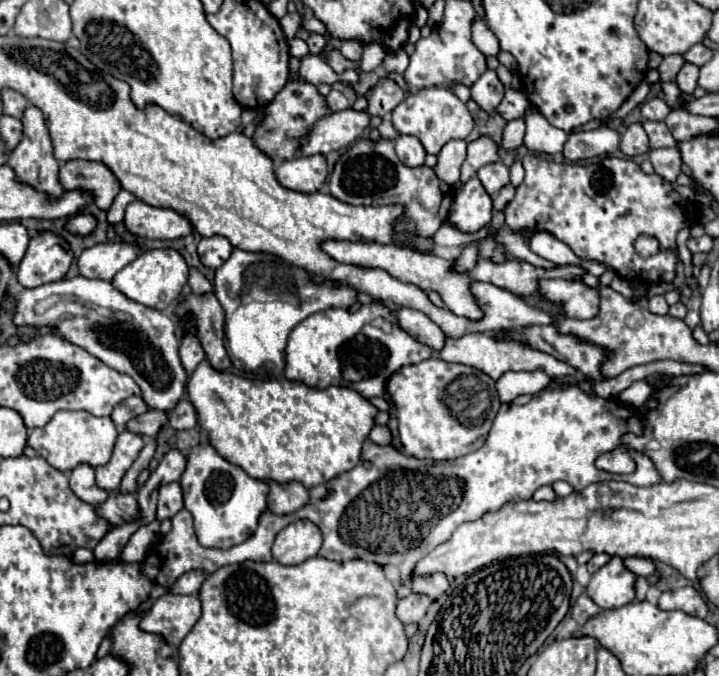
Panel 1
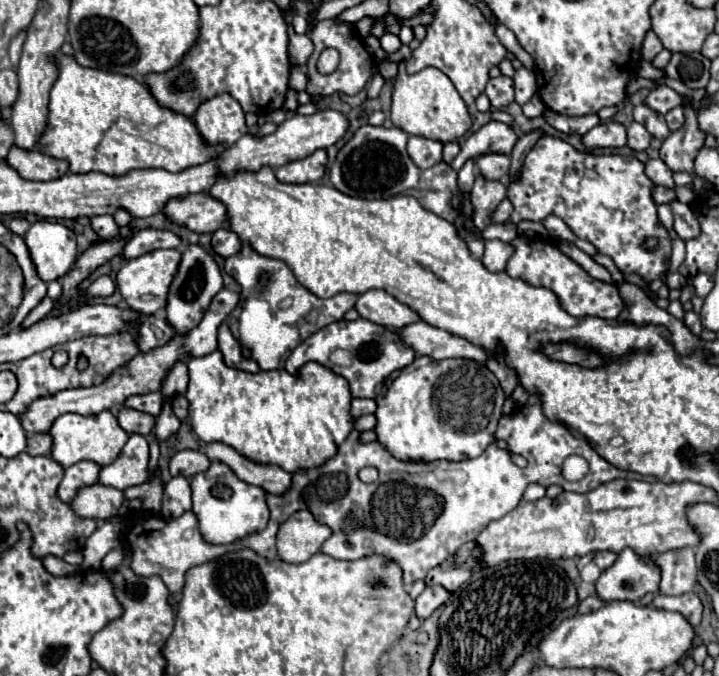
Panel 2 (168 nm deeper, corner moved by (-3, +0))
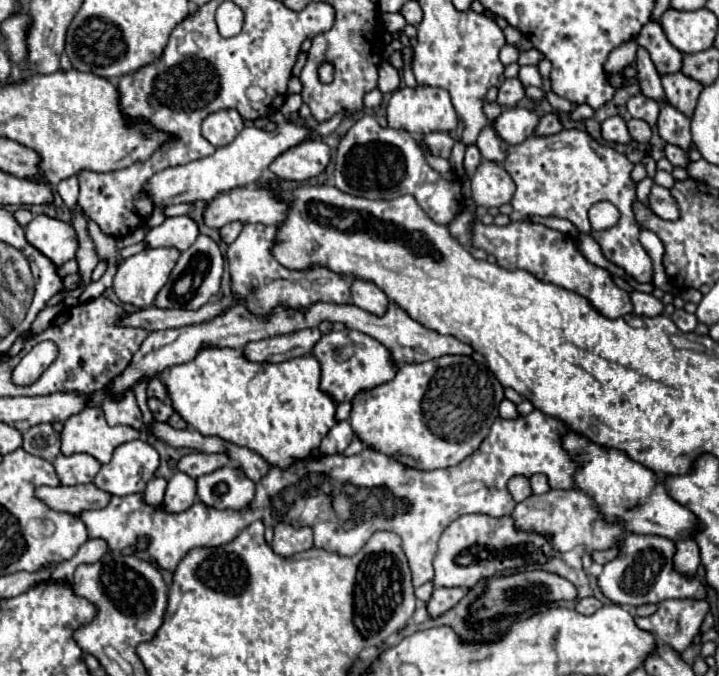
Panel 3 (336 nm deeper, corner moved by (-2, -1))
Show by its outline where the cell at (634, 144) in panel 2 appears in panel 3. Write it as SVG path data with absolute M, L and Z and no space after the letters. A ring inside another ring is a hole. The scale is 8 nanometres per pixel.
M631 118L631 120L627 122L627 126L629 126L629 134L631 134L631 138L633 138L635 142L639 142L639 144L647 144L647 142L649 142L649 138L651 138L651 128L649 128L649 124L647 124L645 120L635 120L635 118Z

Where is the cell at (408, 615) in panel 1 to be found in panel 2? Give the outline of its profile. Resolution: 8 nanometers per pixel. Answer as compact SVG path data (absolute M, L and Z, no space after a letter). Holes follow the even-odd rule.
M440 585L426 587L416 599L414 599L414 611L418 619L428 619L438 607L442 607L448 601L450 593L444 591Z

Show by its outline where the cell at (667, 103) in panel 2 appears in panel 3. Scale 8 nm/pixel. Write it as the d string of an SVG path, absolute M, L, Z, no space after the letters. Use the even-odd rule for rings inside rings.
M643 46L637 48L635 68L637 68L637 80L639 80L639 86L641 86L641 92L647 98L663 102L665 92L663 92L663 86L661 86L661 76L657 74L657 70L655 70L651 58L649 58L649 52Z

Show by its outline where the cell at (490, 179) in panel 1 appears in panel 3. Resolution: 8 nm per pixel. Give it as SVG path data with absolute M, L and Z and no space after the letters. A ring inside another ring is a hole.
M491 122L481 128L479 138L477 138L477 146L481 150L481 156L491 162L503 162L507 156L507 148L509 148L509 144L505 140L499 140Z

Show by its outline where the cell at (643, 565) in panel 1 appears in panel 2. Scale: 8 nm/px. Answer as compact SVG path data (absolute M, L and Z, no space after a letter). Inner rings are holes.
M684 547L676 551L650 557L660 567L660 593L662 595L682 595L696 585L696 563L694 549Z

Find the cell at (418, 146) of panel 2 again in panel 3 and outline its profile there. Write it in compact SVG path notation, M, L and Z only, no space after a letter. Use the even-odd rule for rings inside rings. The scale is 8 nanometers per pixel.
M431 132L431 134L423 136L423 140L435 156L443 156L443 158L451 156L451 148L453 148L455 140L447 132Z

